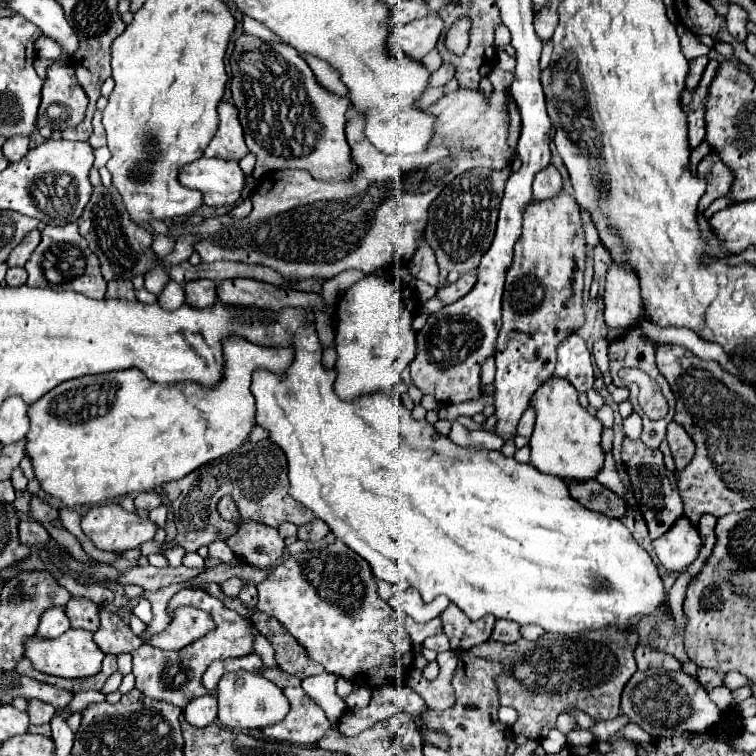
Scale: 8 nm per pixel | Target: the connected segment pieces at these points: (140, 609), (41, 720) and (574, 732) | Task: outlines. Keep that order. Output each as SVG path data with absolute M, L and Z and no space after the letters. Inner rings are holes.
M140 600L138 606L134 606L132 614L138 616L144 624L150 624L150 620L152 620L152 608L150 608L150 602L148 602L148 600Z
M28 700L30 702L30 708L28 708L28 714L30 714L30 724L48 724L54 716L54 708L50 708L46 702L38 702L38 700Z
M574 726L568 734L566 734L566 738L568 738L568 744L570 746L584 746L584 744L594 744L594 736L588 732L588 730L584 730L584 728L580 728L580 726Z

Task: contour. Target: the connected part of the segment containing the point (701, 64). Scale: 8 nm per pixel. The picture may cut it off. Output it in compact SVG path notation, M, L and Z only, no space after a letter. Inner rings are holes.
M700 56L700 58L694 58L690 62L690 76L686 80L686 90L688 92L694 92L696 90L696 86L700 82L700 78L702 78L702 72L704 72L706 64L708 64L708 56Z

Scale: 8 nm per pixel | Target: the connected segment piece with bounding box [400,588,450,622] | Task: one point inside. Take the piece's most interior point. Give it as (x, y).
(412, 603)

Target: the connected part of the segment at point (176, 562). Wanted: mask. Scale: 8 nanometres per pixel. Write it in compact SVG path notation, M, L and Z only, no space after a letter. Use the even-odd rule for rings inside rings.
M174 546L174 548L164 550L163 554L168 560L169 565L177 567L182 565L182 560L184 554L186 554L186 550L184 550L184 548L180 548L180 546Z

